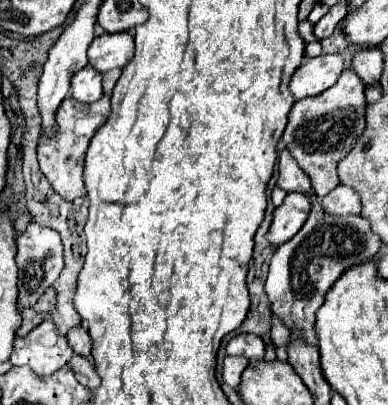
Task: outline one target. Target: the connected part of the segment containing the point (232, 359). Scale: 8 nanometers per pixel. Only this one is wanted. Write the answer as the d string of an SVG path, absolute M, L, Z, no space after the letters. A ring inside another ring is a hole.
M227 356L223 362L223 380L231 386L237 388L241 382L241 374L247 368L249 360L241 358L241 356Z

